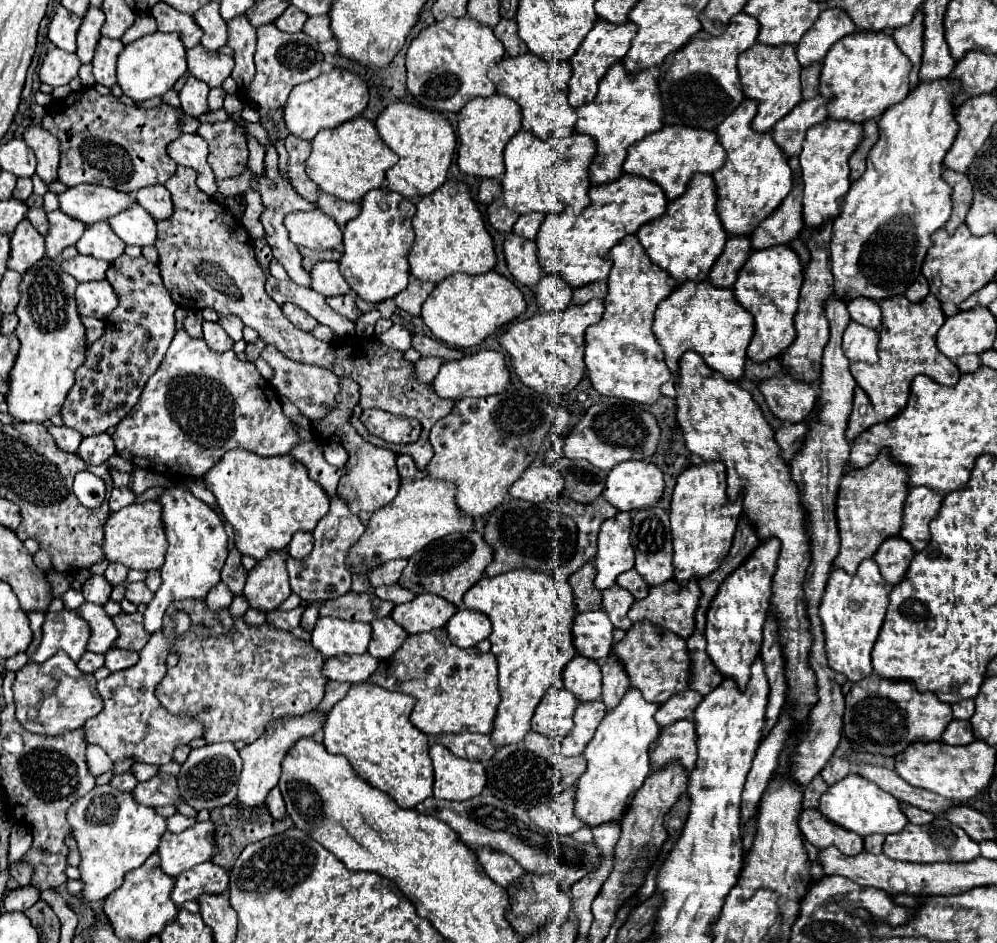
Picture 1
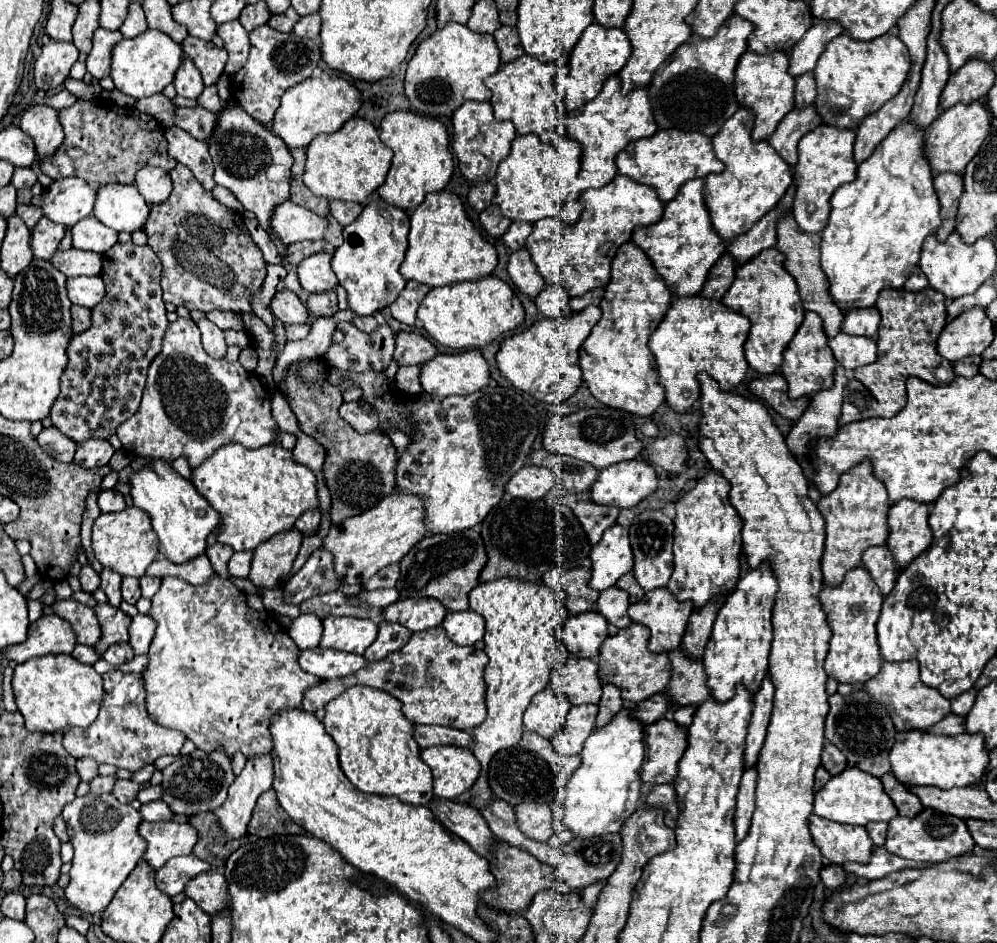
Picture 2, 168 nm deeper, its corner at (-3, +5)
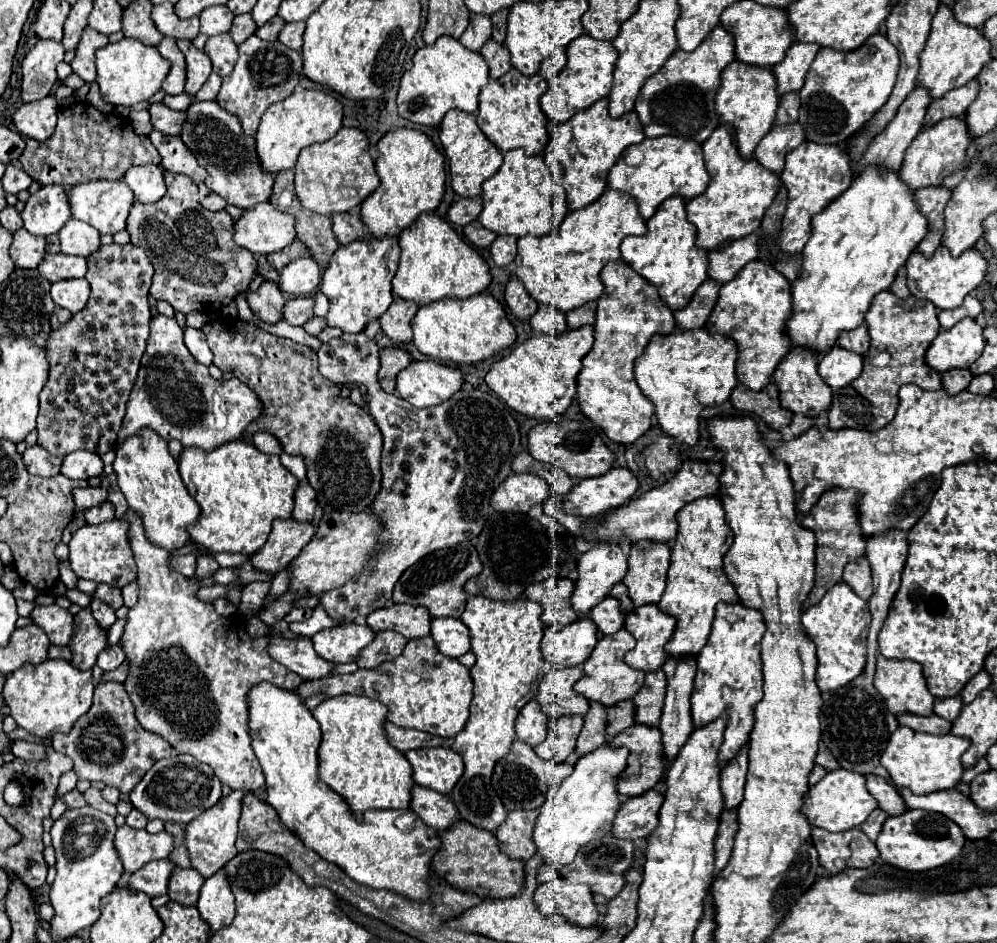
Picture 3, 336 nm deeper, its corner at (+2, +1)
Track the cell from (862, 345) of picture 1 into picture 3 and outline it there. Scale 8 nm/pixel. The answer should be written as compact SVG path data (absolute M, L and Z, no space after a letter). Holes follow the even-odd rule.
M832 346L822 354L818 364L818 374L828 382L828 386L842 388L860 376L862 364L864 358L860 354Z

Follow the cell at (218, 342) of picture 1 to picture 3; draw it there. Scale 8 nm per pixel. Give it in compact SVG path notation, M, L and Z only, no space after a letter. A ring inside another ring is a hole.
M184 328L184 344L186 344L186 348L190 350L190 354L192 354L198 362L202 362L202 364L206 364L206 366L212 364L212 352L210 352L210 348L208 348L208 344L206 344L206 338L204 338L202 330Z

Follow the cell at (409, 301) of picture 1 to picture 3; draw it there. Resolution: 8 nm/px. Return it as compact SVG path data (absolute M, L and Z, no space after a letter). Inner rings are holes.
M396 298L390 308L380 316L380 326L388 338L392 338L396 344L404 344L412 340L412 328L410 320L414 318L418 306L414 302Z

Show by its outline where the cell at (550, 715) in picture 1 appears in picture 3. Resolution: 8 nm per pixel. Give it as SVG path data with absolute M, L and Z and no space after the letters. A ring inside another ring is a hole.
M532 700L520 710L516 718L516 736L528 742L530 746L538 746L540 742L546 740L546 734L548 734L548 718L540 702Z

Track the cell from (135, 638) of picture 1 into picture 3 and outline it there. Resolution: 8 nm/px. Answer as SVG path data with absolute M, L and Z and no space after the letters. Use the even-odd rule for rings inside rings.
M82 608L76 616L76 636L70 642L70 650L74 654L72 664L80 670L90 670L96 664L98 652L108 646L108 630L102 628L90 608Z

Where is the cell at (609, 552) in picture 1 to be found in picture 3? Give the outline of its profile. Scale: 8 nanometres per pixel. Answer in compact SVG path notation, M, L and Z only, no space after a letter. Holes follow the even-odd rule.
M598 542L578 560L578 580L572 594L572 608L588 612L602 602L614 584L626 576L628 562L616 542Z

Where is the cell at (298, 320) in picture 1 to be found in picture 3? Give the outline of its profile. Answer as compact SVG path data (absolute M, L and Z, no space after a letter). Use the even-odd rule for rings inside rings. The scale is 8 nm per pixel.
M264 282L256 292L250 292L246 300L248 300L252 312L254 312L262 322L276 324L276 322L284 320L282 310L284 310L286 298L284 298L282 290L278 288L278 284L274 284L274 282Z

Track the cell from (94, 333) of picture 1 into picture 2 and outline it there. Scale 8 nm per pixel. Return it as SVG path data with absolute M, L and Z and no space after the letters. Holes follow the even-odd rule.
M71 306L71 318L73 318L73 332L79 334L91 326L91 310L83 306Z

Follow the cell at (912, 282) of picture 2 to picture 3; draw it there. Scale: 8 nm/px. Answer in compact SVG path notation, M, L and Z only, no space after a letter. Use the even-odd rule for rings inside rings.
M902 266L902 270L898 270L898 276L896 276L894 286L890 290L900 298L908 298L910 296L910 290L908 290L908 284L906 284L906 268L904 266Z

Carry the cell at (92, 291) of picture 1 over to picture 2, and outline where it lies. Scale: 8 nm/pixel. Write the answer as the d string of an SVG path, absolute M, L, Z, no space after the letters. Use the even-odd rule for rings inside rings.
M77 276L67 280L67 296L73 304L93 308L103 300L101 276Z

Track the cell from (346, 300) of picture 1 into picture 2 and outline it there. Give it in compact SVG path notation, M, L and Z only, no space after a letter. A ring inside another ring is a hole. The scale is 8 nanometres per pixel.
M321 292L321 294L309 294L307 302L309 316L333 316L337 312L337 294L335 292Z

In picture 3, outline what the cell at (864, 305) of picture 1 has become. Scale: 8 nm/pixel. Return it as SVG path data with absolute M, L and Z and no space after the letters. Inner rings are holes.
M860 324L858 328L854 328L850 332L842 332L838 336L838 346L858 352L858 354L866 354L870 348L870 336L868 336L866 324Z

